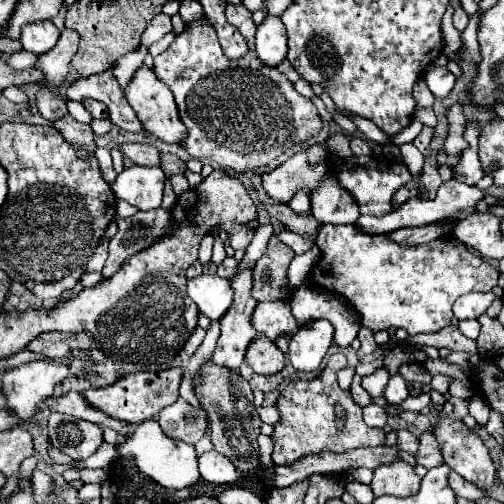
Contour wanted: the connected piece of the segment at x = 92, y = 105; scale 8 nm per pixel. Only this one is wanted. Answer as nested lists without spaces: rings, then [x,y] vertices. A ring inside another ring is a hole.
[[[83,99],[83,105],[87,107],[87,111],[95,117],[95,119],[105,119],[109,117],[109,111],[105,107],[105,103],[101,101],[93,101],[93,99]]]

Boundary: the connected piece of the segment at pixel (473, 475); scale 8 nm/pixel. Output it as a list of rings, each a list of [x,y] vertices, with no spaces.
[[[439,415],[439,423],[433,425],[433,433],[441,445],[443,459],[453,471],[457,471],[461,477],[477,483],[477,487],[485,487],[485,491],[493,485],[495,481],[495,465],[491,461],[491,455],[483,441],[477,437],[475,431],[471,431],[461,419],[455,419],[453,415]]]

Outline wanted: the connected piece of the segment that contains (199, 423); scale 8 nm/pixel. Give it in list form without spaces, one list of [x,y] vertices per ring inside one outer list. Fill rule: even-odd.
[[[183,397],[159,411],[159,425],[167,437],[185,443],[197,443],[209,429],[205,409],[191,407]]]

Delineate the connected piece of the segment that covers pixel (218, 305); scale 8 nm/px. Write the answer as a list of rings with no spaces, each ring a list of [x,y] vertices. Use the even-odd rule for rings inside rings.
[[[201,275],[187,281],[187,293],[203,315],[211,321],[221,319],[233,303],[233,287],[229,279],[219,275]]]

